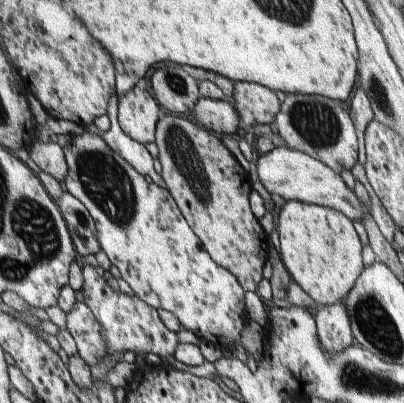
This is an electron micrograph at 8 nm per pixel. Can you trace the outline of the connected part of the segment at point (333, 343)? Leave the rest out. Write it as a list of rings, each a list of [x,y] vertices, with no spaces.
[[[344,299],[333,305],[322,306],[315,315],[315,319],[319,339],[327,352],[338,354],[355,343]]]

